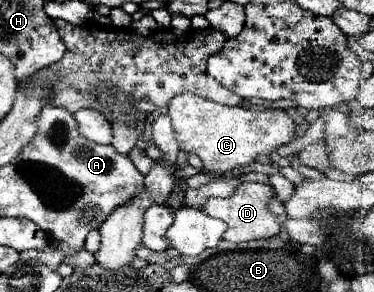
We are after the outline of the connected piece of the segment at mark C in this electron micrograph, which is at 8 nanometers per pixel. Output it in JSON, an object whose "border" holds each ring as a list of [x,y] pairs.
{"border":[[[194,94],[174,96],[168,106],[172,126],[180,148],[188,154],[196,154],[203,161],[204,174],[222,176],[234,170],[234,166],[248,166],[260,156],[268,156],[282,144],[296,138],[296,124],[284,110],[244,110],[242,106],[224,106],[210,102]]]}

